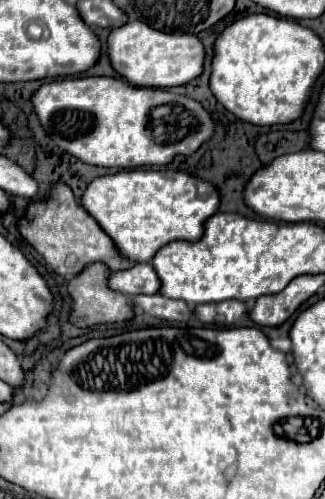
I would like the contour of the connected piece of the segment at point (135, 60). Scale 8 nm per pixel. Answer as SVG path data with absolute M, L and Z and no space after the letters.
M129 21L121 27L111 29L107 35L107 53L111 67L129 83L143 87L177 87L185 85L203 69L203 45L193 35L171 35L163 31L155 31L145 23Z

